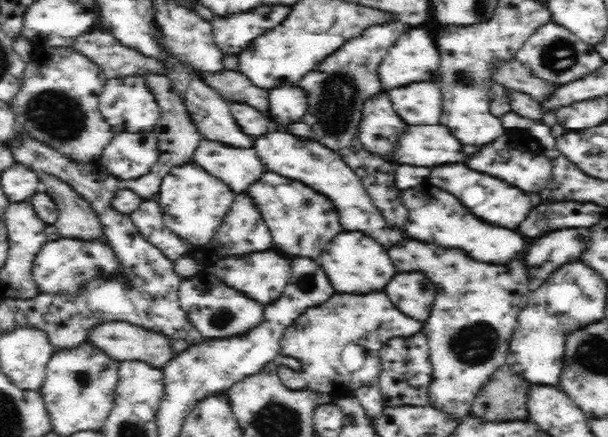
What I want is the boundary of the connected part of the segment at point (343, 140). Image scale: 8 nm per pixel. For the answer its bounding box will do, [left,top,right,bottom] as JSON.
[297,18,411,231]

